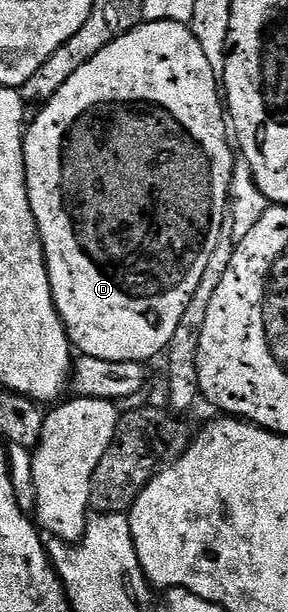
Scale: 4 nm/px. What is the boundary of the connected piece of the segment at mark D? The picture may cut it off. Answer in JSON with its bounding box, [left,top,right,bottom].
[22,20,230,362]

